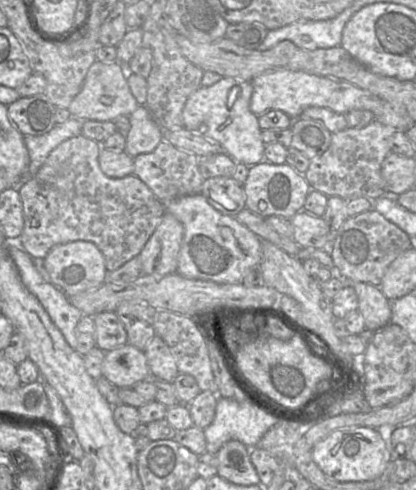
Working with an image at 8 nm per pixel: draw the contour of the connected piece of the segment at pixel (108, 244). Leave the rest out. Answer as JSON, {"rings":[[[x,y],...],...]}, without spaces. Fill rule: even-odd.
{"rings":[[[83,134],[69,138],[60,143],[54,148],[43,165],[38,171],[21,185],[18,186],[18,191],[23,204],[23,216],[24,227],[20,238],[17,243],[19,246],[28,253],[33,259],[44,259],[48,252],[56,245],[64,244],[68,242],[83,240],[93,242],[103,253],[106,262],[106,268],[108,271],[114,271],[131,260],[135,256],[138,256],[151,235],[154,233],[157,226],[161,223],[163,216],[166,212],[165,204],[163,204],[152,192],[152,190],[136,175],[131,174],[123,178],[111,178],[105,175],[99,165],[99,154],[102,149],[102,144],[85,137]]]}

